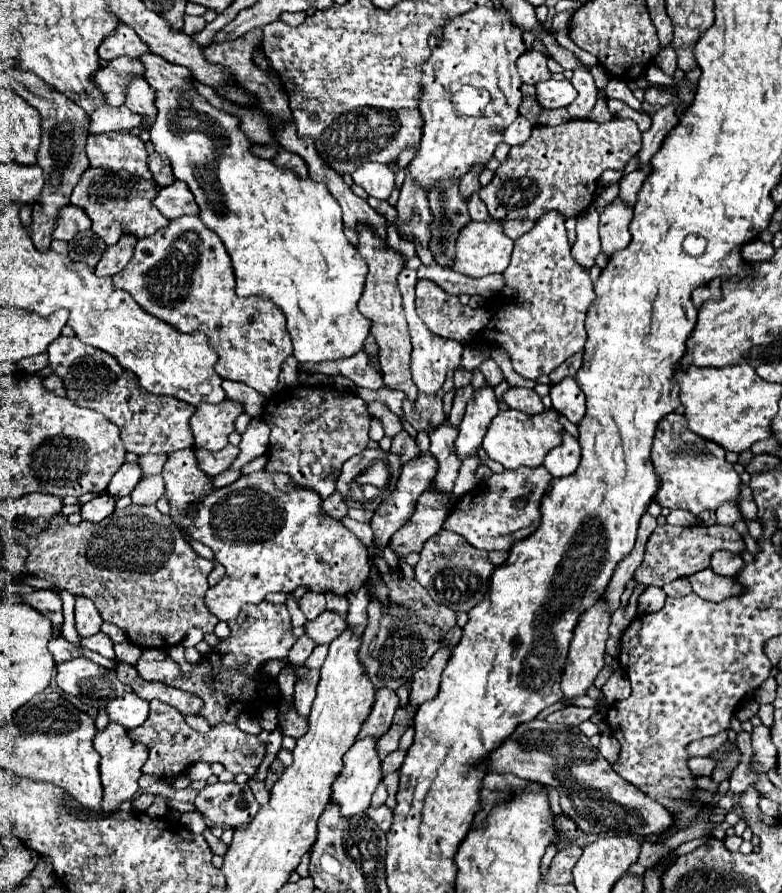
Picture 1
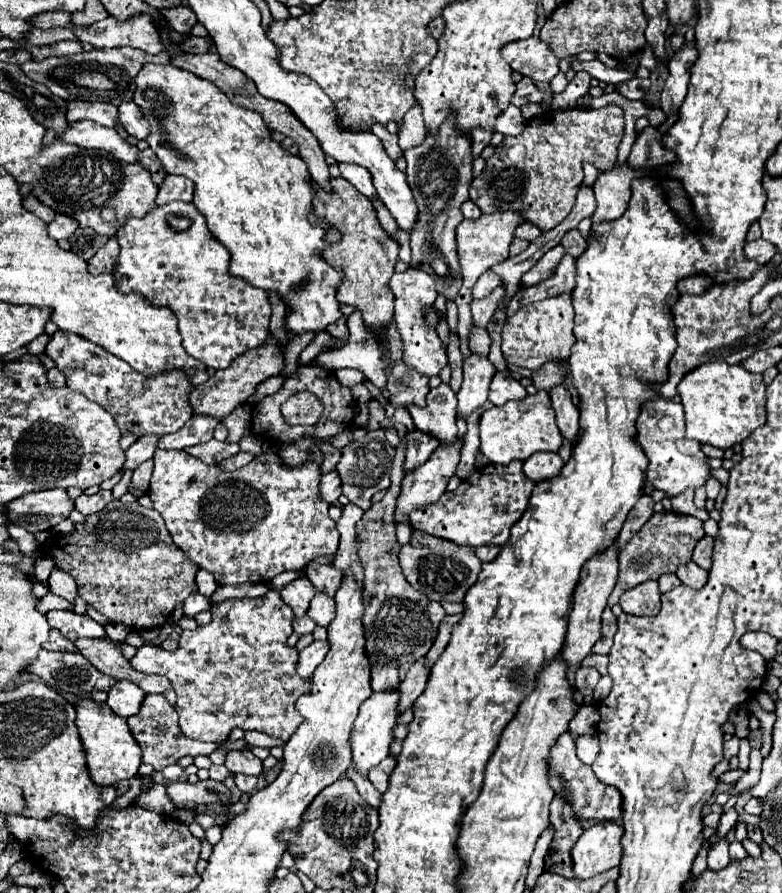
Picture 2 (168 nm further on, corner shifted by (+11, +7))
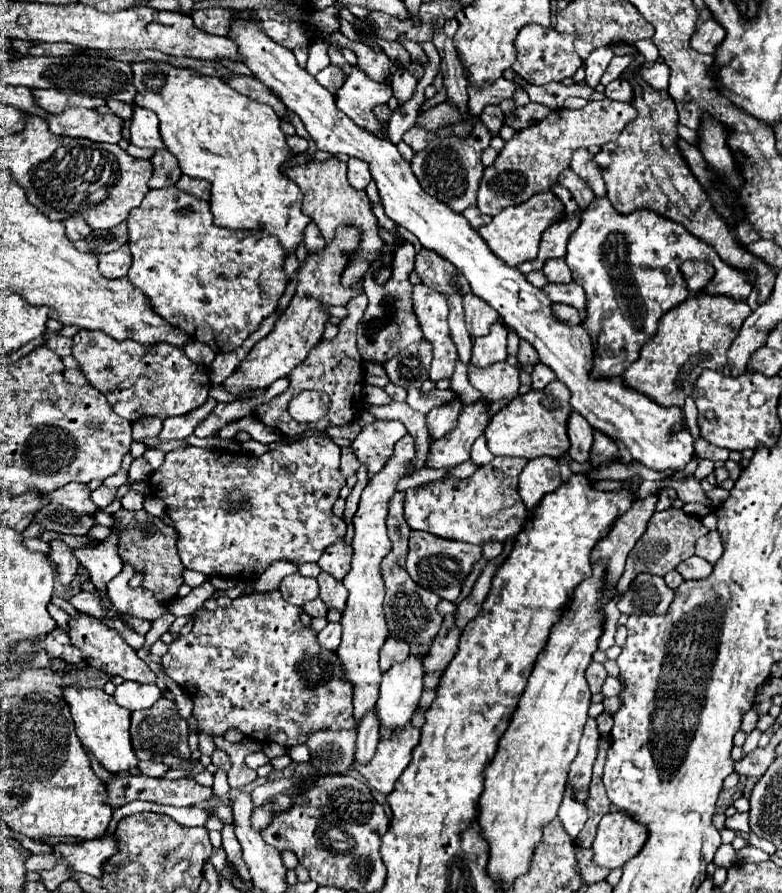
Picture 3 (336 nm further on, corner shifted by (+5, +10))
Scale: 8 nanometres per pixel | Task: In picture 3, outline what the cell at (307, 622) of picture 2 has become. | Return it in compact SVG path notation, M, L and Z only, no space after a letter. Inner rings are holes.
M317 597L315 601L309 601L305 607L303 607L303 611L311 617L311 619L315 619L315 617L325 617L327 615L327 607L325 607L325 603Z

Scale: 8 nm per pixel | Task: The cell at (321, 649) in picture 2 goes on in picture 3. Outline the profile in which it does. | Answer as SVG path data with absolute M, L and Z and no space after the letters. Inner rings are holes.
M327 623L327 627L317 635L319 645L327 651L335 651L341 643L341 623Z

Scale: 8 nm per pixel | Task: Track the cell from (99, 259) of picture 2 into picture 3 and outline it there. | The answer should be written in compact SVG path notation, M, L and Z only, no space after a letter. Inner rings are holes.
M123 245L117 251L99 255L99 271L101 271L101 275L105 275L109 279L125 277L129 267L131 267L131 253L129 253L127 245Z

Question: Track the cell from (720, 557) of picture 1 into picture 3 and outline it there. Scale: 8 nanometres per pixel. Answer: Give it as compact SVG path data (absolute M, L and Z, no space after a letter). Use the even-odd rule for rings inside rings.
M709 531L705 537L701 537L697 541L697 551L695 551L699 557L703 557L705 561L709 561L711 565L717 563L717 559L721 557L723 553L723 543L721 543L721 537L717 531Z

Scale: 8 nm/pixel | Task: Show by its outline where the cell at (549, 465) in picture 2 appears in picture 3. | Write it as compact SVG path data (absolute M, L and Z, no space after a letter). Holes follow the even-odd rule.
M537 457L535 461L529 461L519 475L519 495L529 513L535 511L545 493L555 491L559 485L559 461L555 457Z

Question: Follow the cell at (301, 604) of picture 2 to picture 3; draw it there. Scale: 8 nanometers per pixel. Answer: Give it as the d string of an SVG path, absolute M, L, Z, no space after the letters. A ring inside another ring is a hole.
M293 573L293 575L287 575L281 585L279 585L279 591L283 595L285 601L293 603L293 605L299 605L303 607L305 603L313 601L319 597L319 587L317 587L317 579L313 577L303 577L301 573Z

